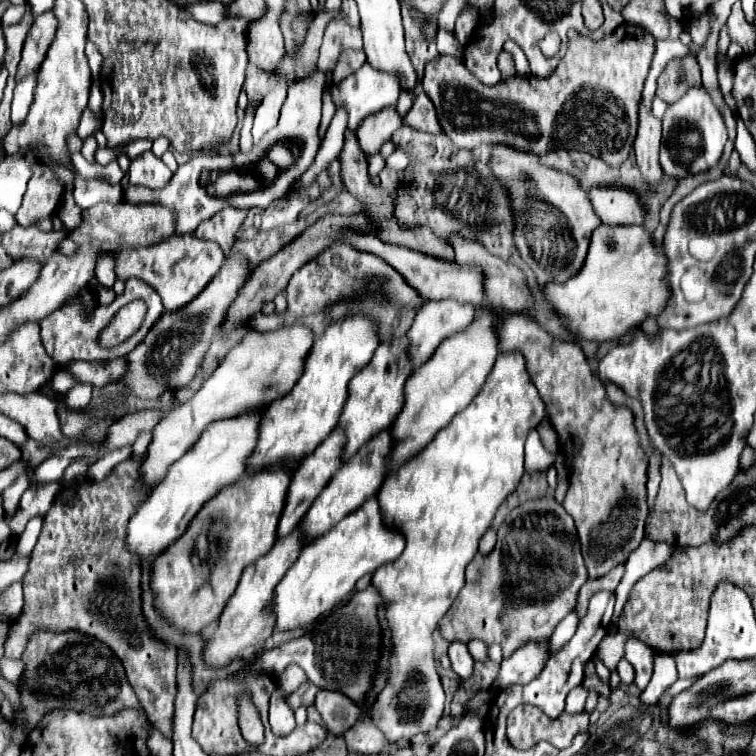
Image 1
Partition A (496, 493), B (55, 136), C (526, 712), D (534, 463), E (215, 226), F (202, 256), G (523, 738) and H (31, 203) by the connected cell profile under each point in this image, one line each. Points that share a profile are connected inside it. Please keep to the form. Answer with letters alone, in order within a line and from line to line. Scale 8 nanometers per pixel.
A
B
C G
D
E
F
H

